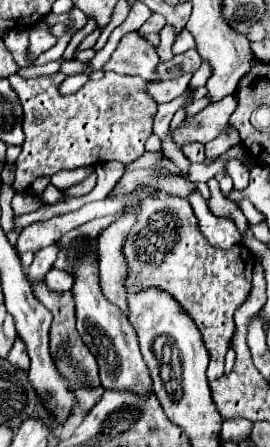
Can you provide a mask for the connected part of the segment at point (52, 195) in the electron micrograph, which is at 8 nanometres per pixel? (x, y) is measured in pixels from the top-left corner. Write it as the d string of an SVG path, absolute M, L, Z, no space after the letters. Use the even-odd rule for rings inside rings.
M47 185L47 189L41 193L41 197L43 197L43 201L47 201L47 203L51 203L51 205L61 203L61 201L67 199L67 195L63 195L63 191L57 189L55 185Z

